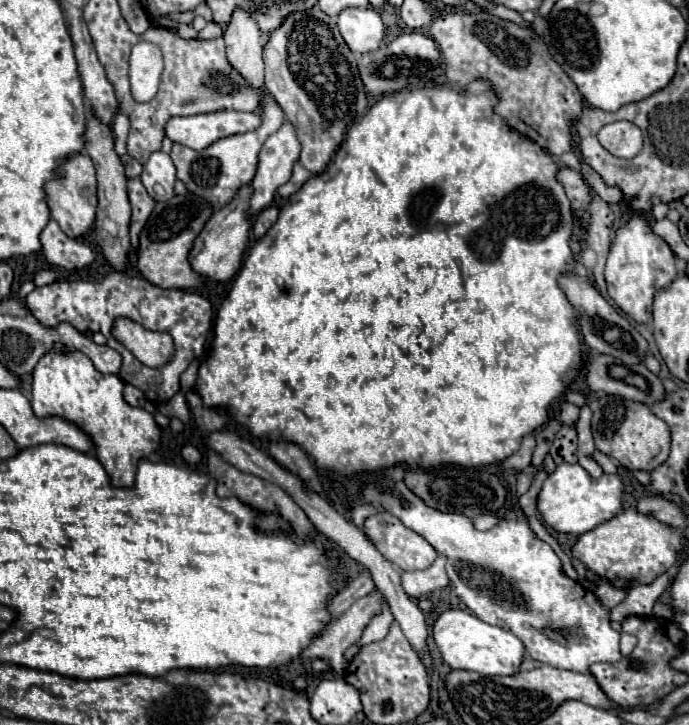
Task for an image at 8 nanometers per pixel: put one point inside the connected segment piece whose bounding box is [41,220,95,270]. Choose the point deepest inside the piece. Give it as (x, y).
(59, 249)

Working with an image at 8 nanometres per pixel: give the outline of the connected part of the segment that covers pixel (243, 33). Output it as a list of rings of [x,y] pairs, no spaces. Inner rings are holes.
[[[237,6],[231,22],[225,26],[225,44],[229,62],[255,86],[263,88],[263,44],[261,28],[249,10]]]

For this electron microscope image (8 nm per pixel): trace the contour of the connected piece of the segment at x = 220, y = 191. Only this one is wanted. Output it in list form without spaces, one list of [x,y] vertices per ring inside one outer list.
[[[265,96],[261,108],[263,108],[261,110],[263,124],[253,132],[221,138],[201,152],[195,152],[183,144],[173,144],[171,160],[177,168],[177,180],[181,180],[191,194],[201,196],[211,208],[223,208],[237,196],[239,188],[247,186],[253,180],[255,170],[257,170],[257,154],[259,154],[263,142],[267,140],[267,136],[277,132],[281,128],[281,124],[285,122],[285,114],[281,112],[279,104],[271,96]]]

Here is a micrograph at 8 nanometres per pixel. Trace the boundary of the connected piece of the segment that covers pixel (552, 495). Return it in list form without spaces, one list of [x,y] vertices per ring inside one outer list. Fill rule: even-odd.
[[[559,464],[555,472],[545,478],[537,494],[537,512],[543,524],[551,526],[555,532],[579,536],[613,518],[621,510],[621,494],[623,482],[617,474],[603,474],[593,480],[579,464]]]

